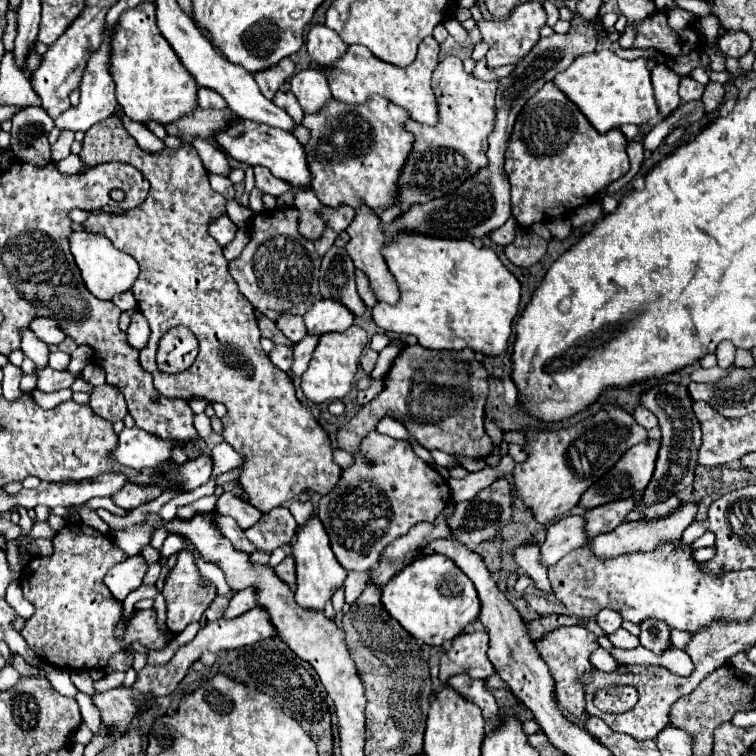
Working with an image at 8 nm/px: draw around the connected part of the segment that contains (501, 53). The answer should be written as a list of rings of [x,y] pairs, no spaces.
[[[525,2],[519,4],[505,20],[477,20],[479,30],[483,40],[489,44],[489,52],[487,52],[487,66],[489,68],[499,68],[505,64],[517,64],[523,60],[523,56],[539,42],[539,32],[545,26],[545,12],[543,6],[539,2]]]

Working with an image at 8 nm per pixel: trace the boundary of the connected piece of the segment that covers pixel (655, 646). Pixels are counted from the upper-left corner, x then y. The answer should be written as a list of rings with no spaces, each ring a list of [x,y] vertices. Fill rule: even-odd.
[[[649,618],[649,620],[641,622],[639,628],[641,628],[641,634],[639,634],[641,646],[645,646],[647,650],[655,652],[657,656],[661,656],[661,654],[669,648],[669,642],[671,642],[671,628],[669,628],[663,620]]]

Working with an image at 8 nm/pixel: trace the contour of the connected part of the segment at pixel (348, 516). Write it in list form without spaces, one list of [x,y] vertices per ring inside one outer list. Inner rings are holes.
[[[371,432],[355,464],[345,468],[333,492],[321,498],[319,518],[331,538],[331,548],[345,570],[377,568],[381,552],[417,522],[433,522],[451,502],[451,490],[429,464],[425,464],[407,440]]]

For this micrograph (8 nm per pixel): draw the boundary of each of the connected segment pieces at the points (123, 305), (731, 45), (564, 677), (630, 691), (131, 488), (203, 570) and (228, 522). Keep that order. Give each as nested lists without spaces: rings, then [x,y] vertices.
[[[129,290],[129,292],[121,292],[121,294],[117,294],[115,298],[113,298],[113,302],[125,312],[125,310],[135,310],[137,308],[137,300],[135,300],[135,296],[133,296],[133,292]]]
[[[727,30],[727,32],[719,38],[717,46],[719,46],[719,50],[721,50],[725,56],[739,58],[739,56],[743,56],[745,52],[749,52],[749,48],[751,48],[751,38],[749,38],[749,34],[741,32],[741,30],[739,30],[739,32]]]
[[[561,626],[535,643],[540,656],[549,666],[556,684],[557,699],[561,706],[575,718],[585,712],[585,684],[581,682],[583,674],[591,674],[597,668],[591,664],[589,656],[599,648],[597,636],[583,626]]]
[[[617,686],[609,690],[599,690],[593,698],[595,706],[603,712],[621,714],[631,710],[638,701],[638,692],[632,686]]]
[[[127,484],[121,492],[117,492],[117,496],[111,496],[111,500],[125,508],[125,510],[131,510],[131,508],[137,508],[139,504],[145,504],[145,502],[151,502],[155,500],[163,490],[159,486],[139,486],[139,484]]]
[[[187,539],[184,540],[185,548],[189,549],[195,557],[195,562],[200,571],[200,574],[216,585],[218,595],[227,596],[227,598],[232,598],[234,595],[233,591],[227,585],[225,575],[222,570],[216,565],[206,562],[199,554],[195,546],[188,542]]]
[[[213,510],[213,512],[199,512],[199,514],[203,514],[203,516],[209,516],[211,520],[213,520],[213,516],[217,516],[219,520],[223,520],[225,538],[227,538],[227,540],[229,540],[233,546],[237,546],[237,548],[245,548],[245,552],[247,552],[247,554],[255,552],[253,544],[249,542],[249,538],[245,536],[245,532],[239,528],[239,524],[237,524],[235,520],[231,520],[229,516],[221,516],[221,514],[217,514],[215,510]]]

